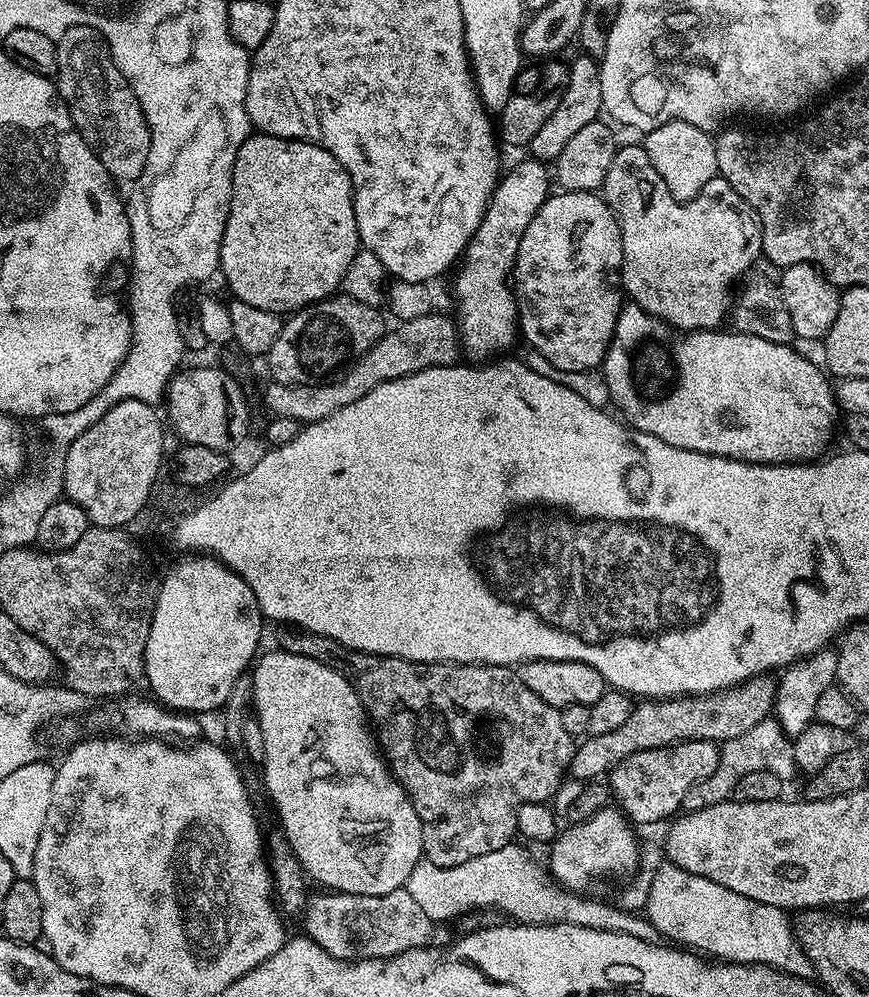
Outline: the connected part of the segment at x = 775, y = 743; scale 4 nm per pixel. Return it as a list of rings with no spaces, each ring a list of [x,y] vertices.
[[[764,719],[756,726],[751,726],[744,734],[730,738],[719,745],[720,757],[718,770],[710,774],[710,778],[700,781],[686,794],[684,812],[702,810],[706,806],[714,806],[718,802],[729,799],[736,791],[736,783],[746,774],[754,774],[754,770],[770,770],[778,779],[791,781],[792,775],[797,775],[798,769],[792,753],[792,740],[780,728],[775,719]]]

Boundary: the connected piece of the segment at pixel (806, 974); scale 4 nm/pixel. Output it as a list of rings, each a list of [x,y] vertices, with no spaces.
[[[661,863],[658,872],[654,874],[644,916],[655,926],[661,937],[668,937],[672,939],[669,941],[677,945],[704,953],[713,959],[734,964],[765,964],[780,972],[790,973],[791,976],[802,977],[803,980],[812,980],[815,977],[813,963],[806,958],[797,943],[791,919],[788,920],[789,915],[785,909],[745,898],[718,882],[690,874],[673,864]]]

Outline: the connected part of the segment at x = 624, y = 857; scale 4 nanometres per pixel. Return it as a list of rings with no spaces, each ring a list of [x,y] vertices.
[[[606,807],[590,819],[573,825],[573,828],[568,828],[565,832],[563,829],[547,849],[547,871],[561,888],[580,894],[585,891],[583,888],[590,887],[603,876],[616,876],[619,872],[632,874],[640,867],[642,844],[636,841],[637,829],[619,807]]]

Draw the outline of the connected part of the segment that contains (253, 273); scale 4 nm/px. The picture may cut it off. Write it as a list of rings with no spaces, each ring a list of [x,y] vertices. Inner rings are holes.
[[[253,134],[242,142],[234,158],[232,197],[218,269],[235,299],[277,314],[309,308],[319,300],[329,299],[343,285],[346,266],[350,266],[360,247],[352,183],[334,154],[307,140],[287,140],[281,136]]]

